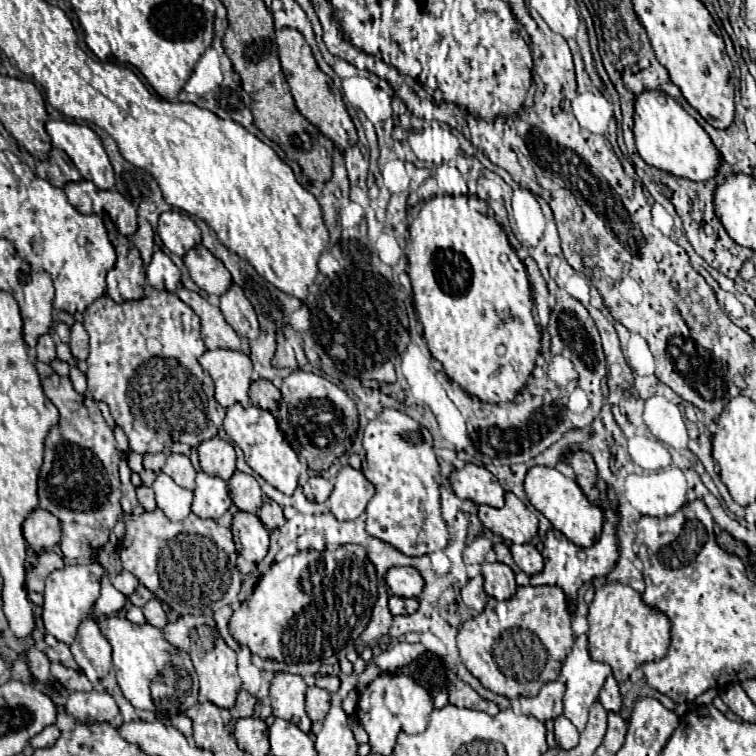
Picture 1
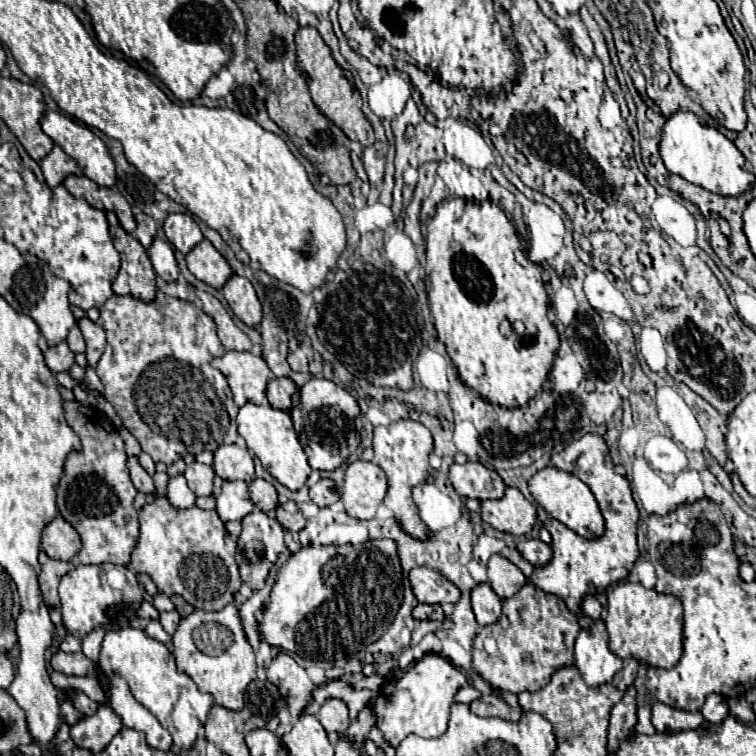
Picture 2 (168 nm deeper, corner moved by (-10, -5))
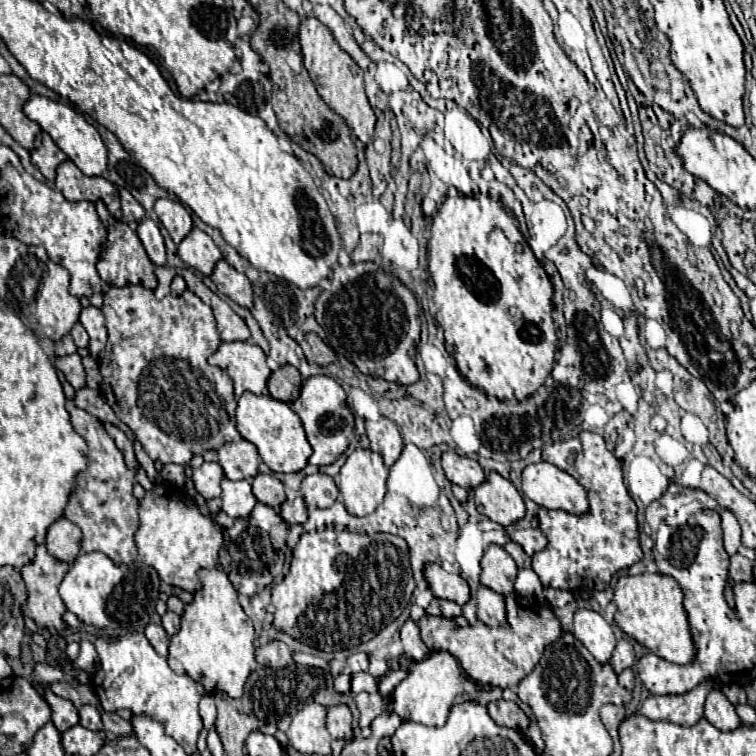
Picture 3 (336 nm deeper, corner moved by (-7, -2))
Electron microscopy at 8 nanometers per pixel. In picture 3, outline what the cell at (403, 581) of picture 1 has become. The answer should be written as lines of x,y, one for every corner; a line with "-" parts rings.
425,564
423,574
435,598
453,600
461,606
469,600
469,586
459,574
449,574
439,564

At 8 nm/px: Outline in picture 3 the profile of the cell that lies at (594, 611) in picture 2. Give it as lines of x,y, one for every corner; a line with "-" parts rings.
552,587
544,589
545,603
551,608
561,608
574,601
574,594
569,590
559,590

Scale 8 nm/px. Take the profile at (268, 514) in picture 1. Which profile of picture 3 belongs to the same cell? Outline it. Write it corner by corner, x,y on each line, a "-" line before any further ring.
297,496
293,500
285,500
279,508
279,514
287,524
303,524
307,520
307,510
305,510
303,498

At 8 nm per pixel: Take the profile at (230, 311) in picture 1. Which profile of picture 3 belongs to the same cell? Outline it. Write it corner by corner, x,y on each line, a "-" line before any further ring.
219,260
211,280
215,282
217,290
229,296
233,302
237,302
243,308
253,308
253,288
245,274
237,272
233,266
229,266
225,260

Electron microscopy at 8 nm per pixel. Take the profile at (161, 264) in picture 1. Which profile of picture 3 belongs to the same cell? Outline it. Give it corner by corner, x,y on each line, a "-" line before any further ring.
145,218
137,226
137,234
139,234
151,262
155,266
167,266
167,252
165,252
165,244
163,244
163,236
159,232
159,226
153,220

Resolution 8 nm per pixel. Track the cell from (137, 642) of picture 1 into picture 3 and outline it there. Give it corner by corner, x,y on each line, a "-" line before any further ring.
143,632
117,636
115,640
97,638
95,648
99,652
99,670
93,674
91,686
101,698
101,708
107,712
131,710
153,716
165,726
165,732
183,746
187,754
193,754
197,750
195,744
203,728
199,700
205,696
205,688
187,674
173,672
167,664
167,658
155,652

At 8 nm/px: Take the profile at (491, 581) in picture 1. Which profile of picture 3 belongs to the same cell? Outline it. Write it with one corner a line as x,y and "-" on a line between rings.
489,546
481,560
481,584
491,588
501,596
509,596
515,592
515,578
517,578
517,564
515,560
501,548

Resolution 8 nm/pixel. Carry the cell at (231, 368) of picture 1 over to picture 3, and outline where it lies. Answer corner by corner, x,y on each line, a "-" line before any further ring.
223,342
219,350
209,358
209,364
225,370
235,384
235,398
243,392
257,396
267,394
267,378
271,374
267,356
257,344
249,342

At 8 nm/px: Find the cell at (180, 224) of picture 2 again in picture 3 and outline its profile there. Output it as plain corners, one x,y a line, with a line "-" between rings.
169,198
157,200
155,214
159,216
161,224
167,228
167,232
173,238
175,244
179,244
193,228
189,210
181,202
177,202
177,200
169,200

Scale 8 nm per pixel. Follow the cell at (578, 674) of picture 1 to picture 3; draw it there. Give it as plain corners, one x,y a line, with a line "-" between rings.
577,610
575,612
575,630
573,636
599,660
599,664
607,664
615,650
615,634
613,626
603,620
603,616
595,610

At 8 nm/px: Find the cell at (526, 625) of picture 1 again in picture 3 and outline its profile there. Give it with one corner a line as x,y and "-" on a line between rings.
511,594
505,598
505,604
507,622
499,628
489,628
485,624
455,628
449,618
425,614
419,620
421,640
431,652
451,652
469,674
469,678
477,684
513,688
519,684
519,680
523,680
523,676
527,676
535,668
535,664
543,656
543,650
559,640
559,636
563,634
563,626
553,608
547,606
545,600
541,600
539,596

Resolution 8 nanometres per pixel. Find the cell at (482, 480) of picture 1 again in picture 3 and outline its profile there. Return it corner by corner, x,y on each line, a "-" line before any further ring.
445,452
441,458
441,464
443,464
447,480
465,490
473,490
487,480
487,476
477,460
459,456
457,452

